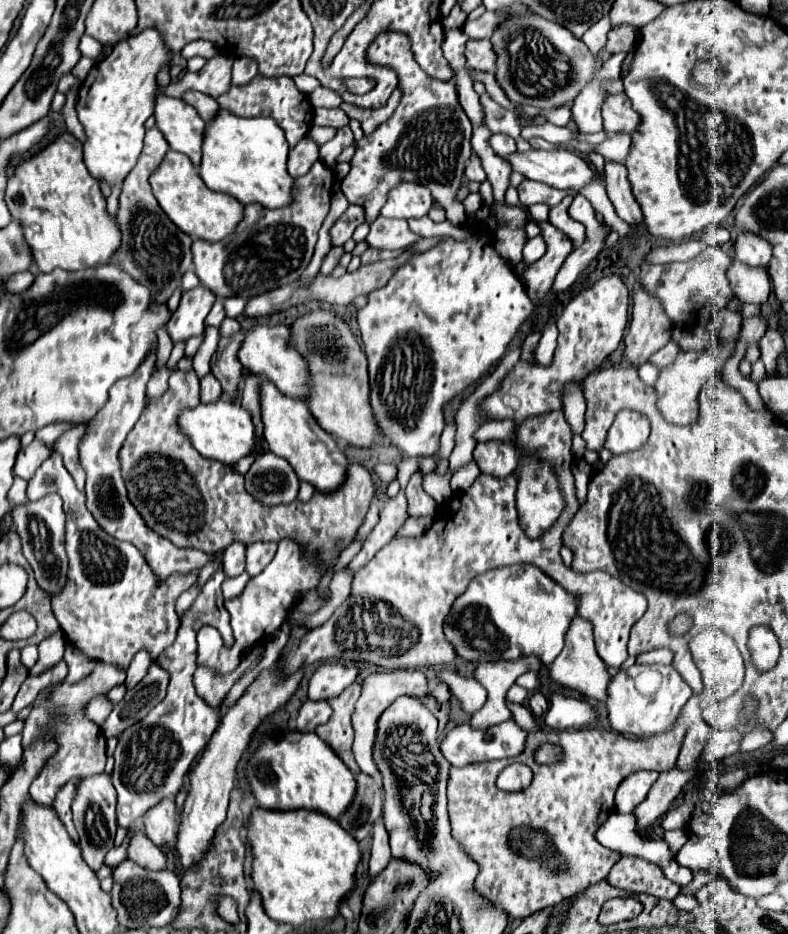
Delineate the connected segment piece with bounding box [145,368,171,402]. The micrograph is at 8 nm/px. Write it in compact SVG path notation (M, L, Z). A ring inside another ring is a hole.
M161 368L159 372L155 372L153 376L151 376L151 380L147 382L147 402L149 400L153 400L153 398L159 398L163 392L165 392L165 388L167 388L167 380L169 380L169 368Z

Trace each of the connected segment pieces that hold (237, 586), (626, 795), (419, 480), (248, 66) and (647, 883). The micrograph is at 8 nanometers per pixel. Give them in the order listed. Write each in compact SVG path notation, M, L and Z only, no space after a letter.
M239 574L237 578L227 578L225 582L223 582L223 596L229 600L229 598L235 598L235 596L239 596L243 590L245 590L245 586L247 586L247 582L251 580L251 576L249 574Z
M642 770L627 776L615 794L615 812L631 812L635 810L653 788L653 782L657 780L658 772Z
M417 470L407 488L405 488L405 494L407 494L407 500L409 500L409 514L411 516L417 516L417 514L435 514L437 510L437 502L423 490L423 474Z
M237 58L233 62L233 84L245 84L257 74L257 62L249 58Z
M621 858L605 878L611 886L635 892L651 894L657 898L673 900L673 892L679 892L679 886L665 878L663 870L657 864L639 860L639 858Z

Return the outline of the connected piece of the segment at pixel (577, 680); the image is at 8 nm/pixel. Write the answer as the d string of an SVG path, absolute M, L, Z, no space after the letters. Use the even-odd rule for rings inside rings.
M573 618L573 626L569 626L569 634L565 634L565 648L561 652L561 658L557 658L551 666L551 678L559 684L559 686L567 686L573 688L585 696L597 698L597 700L605 700L605 692L607 692L607 684L609 684L609 674L607 674L607 666L605 662L597 656L595 652L595 642L593 642L593 626L591 622L583 620L583 618Z

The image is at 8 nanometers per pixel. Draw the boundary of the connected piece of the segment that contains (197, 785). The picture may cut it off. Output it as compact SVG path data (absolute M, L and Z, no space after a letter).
M273 668L263 670L261 676L245 690L245 694L225 714L225 718L221 720L213 738L205 746L201 760L189 772L189 792L187 792L183 814L179 818L179 832L177 832L177 844L175 844L183 870L193 868L201 858L205 858L205 854L203 854L205 848L209 848L213 834L225 822L229 794L231 794L233 782L235 782L235 766L237 766L243 750L247 748L259 722L267 714L273 714L277 708L281 708L291 698L291 694L297 690L301 676L303 676L303 672L297 672L285 680L277 680L277 678L273 678Z

